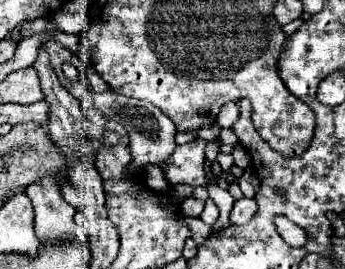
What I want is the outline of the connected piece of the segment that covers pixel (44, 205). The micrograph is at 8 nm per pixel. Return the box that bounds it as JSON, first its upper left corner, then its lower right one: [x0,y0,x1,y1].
[26,174,74,244]

